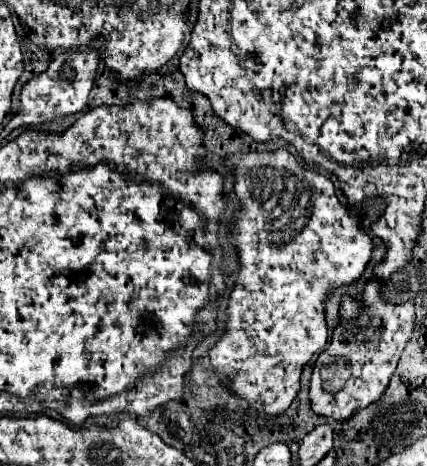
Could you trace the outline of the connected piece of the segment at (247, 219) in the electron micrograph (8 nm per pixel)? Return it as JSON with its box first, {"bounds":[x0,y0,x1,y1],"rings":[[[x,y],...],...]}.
{"bounds":[210,149,372,415],"rings":[[[278,149],[274,153],[262,153],[262,151],[250,151],[250,153],[234,153],[230,157],[224,159],[226,165],[234,165],[234,171],[236,171],[236,195],[242,203],[242,209],[240,209],[240,215],[234,217],[234,225],[232,225],[232,231],[238,233],[236,235],[236,247],[238,247],[238,255],[240,255],[240,275],[234,283],[234,289],[230,293],[230,303],[228,303],[228,319],[226,319],[226,335],[212,347],[210,351],[210,363],[212,363],[212,369],[220,375],[224,375],[224,379],[228,379],[228,387],[244,397],[254,409],[258,411],[264,411],[264,413],[270,413],[270,415],[278,415],[282,411],[286,411],[292,403],[292,399],[296,397],[298,389],[300,389],[300,371],[302,367],[310,361],[310,357],[320,351],[324,345],[326,345],[326,337],[328,337],[328,329],[326,329],[326,323],[324,323],[324,299],[326,295],[338,287],[338,285],[348,285],[352,283],[354,279],[358,279],[366,267],[366,263],[370,261],[370,251],[372,251],[372,239],[360,229],[360,223],[358,223],[358,217],[356,215],[350,215],[346,211],[346,207],[342,207],[338,203],[338,197],[336,197],[336,191],[334,191],[334,185],[328,177],[324,175],[318,175],[310,169],[304,169],[286,149]]]}

